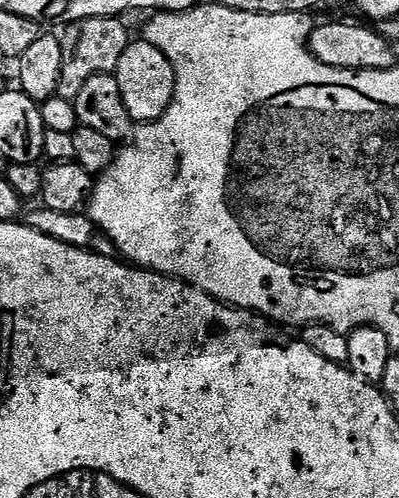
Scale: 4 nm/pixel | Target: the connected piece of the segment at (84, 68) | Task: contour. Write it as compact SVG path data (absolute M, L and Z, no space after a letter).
M93 16L76 20L65 25L66 33L61 33L60 39L64 50L64 66L60 69L60 86L58 96L65 100L74 100L76 94L84 87L88 78L109 76L116 70L124 50L132 42L132 35L122 25L117 16Z

